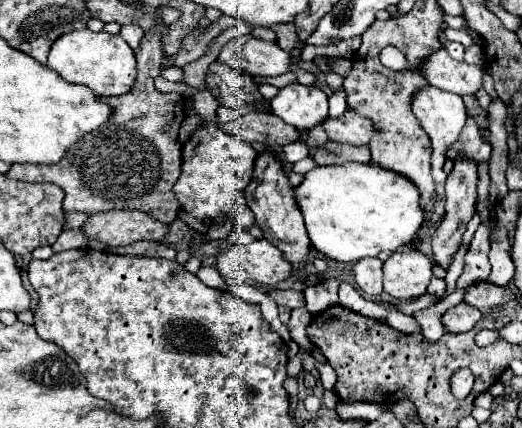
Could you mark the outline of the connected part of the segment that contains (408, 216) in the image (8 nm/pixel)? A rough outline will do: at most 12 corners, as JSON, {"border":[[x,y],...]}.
{"border":[[371,162],[295,188],[313,248],[393,254],[425,222],[417,186]]}

